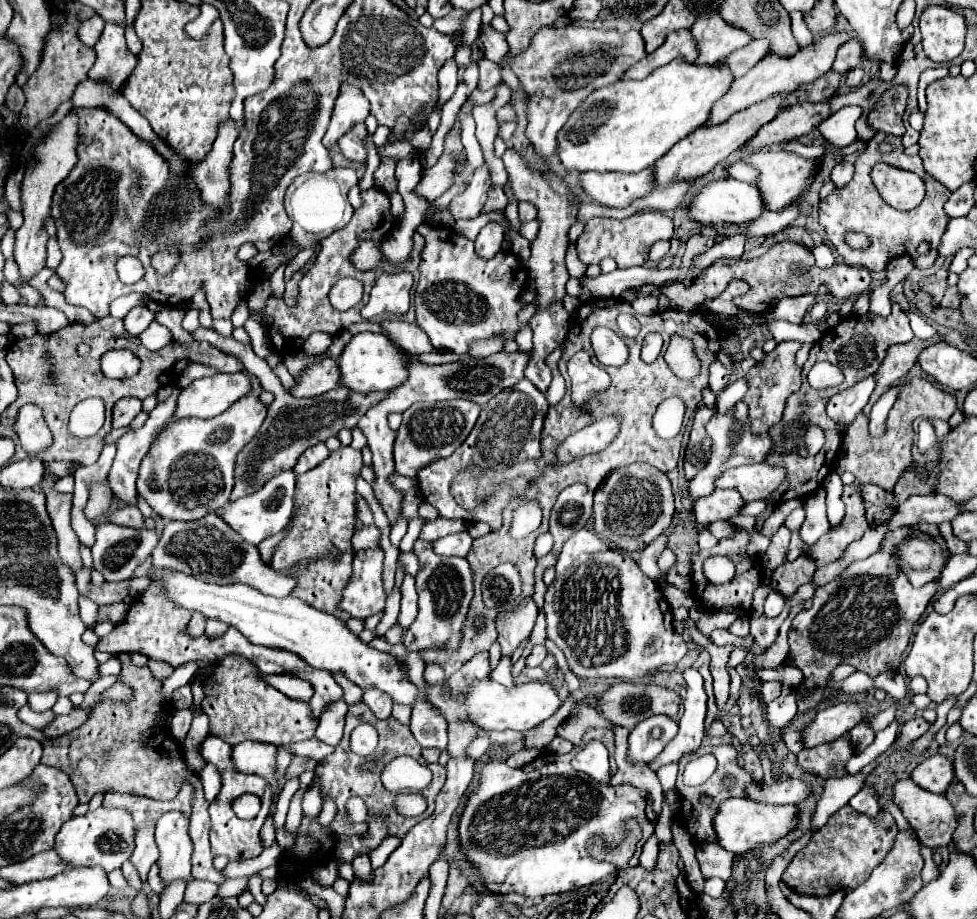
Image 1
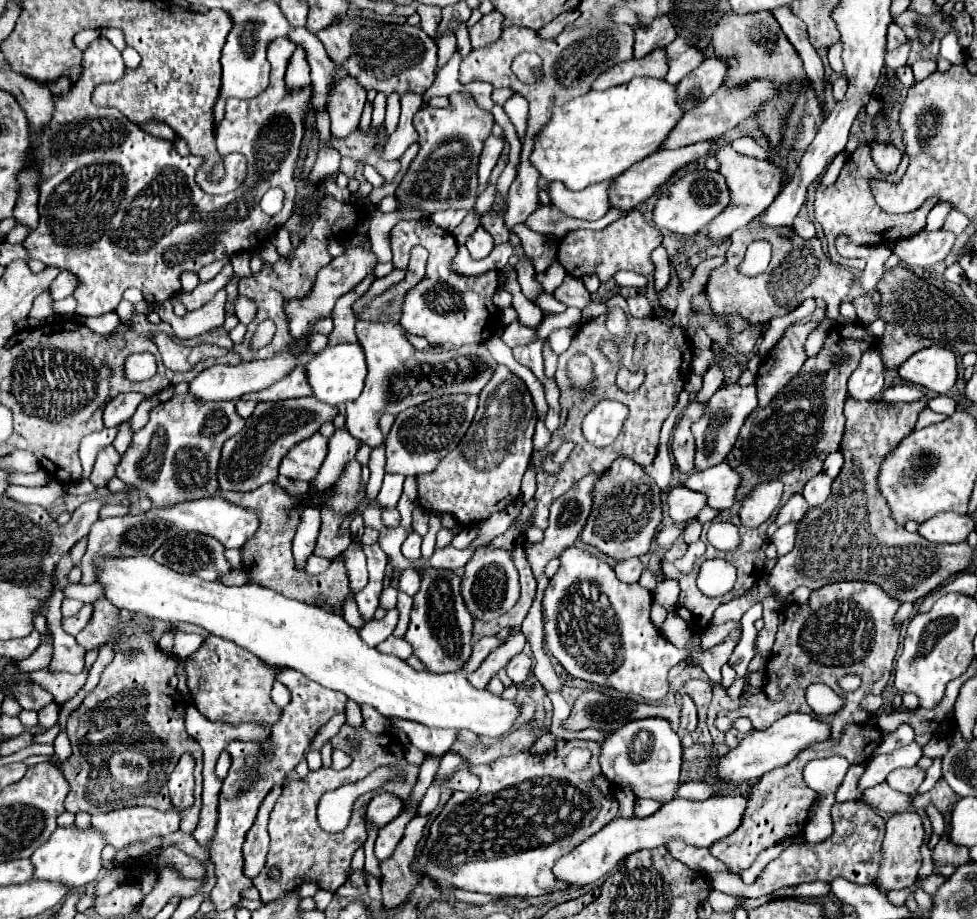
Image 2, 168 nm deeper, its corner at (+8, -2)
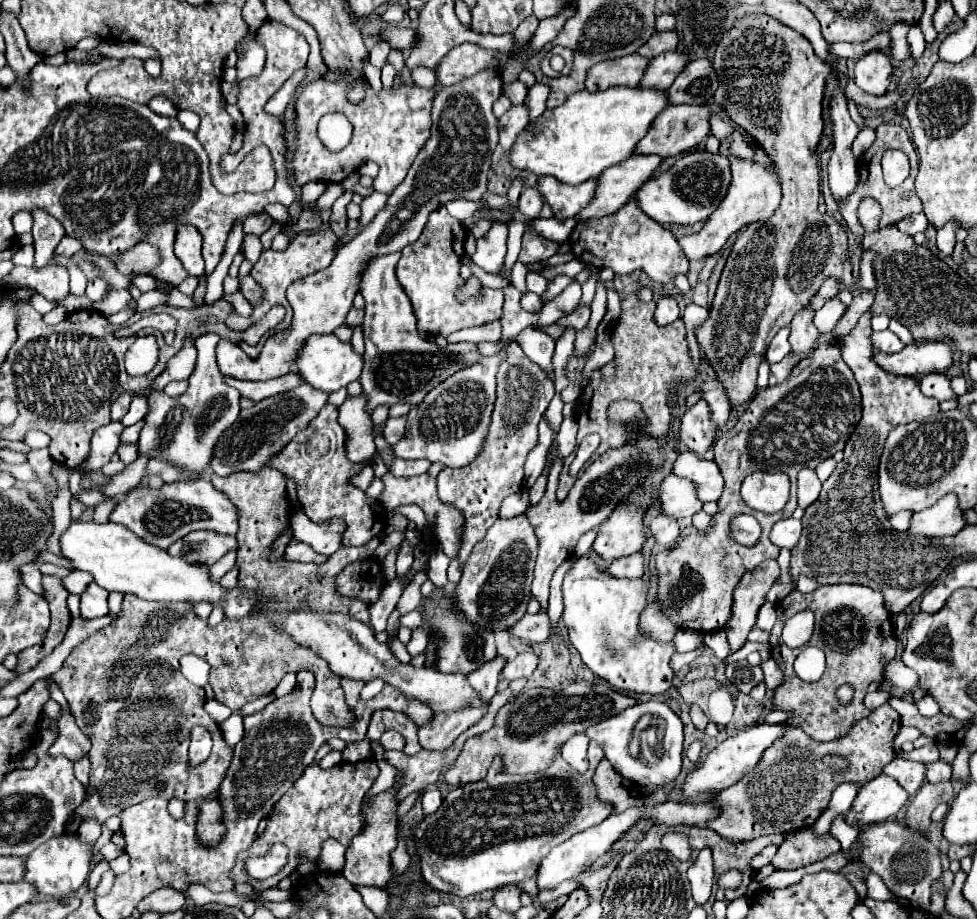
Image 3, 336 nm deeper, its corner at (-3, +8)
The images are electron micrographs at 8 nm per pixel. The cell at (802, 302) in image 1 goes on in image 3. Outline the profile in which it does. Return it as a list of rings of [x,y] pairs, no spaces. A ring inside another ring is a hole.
[[[827,278],[827,280],[823,282],[823,286],[821,286],[821,290],[819,290],[817,296],[821,296],[821,298],[833,298],[833,296],[839,292],[839,288],[841,288],[841,282],[839,282],[839,280]]]

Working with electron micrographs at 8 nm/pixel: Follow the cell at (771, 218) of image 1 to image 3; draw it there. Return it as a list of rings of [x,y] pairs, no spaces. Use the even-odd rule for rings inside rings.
[[[869,52],[855,64],[855,84],[867,94],[885,94],[891,84],[891,74],[891,60],[881,52]]]

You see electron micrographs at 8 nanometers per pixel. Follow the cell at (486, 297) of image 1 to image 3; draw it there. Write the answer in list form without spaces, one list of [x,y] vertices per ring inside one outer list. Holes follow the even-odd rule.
[[[441,206],[435,212],[431,212],[419,240],[401,250],[401,258],[397,264],[397,280],[401,282],[405,294],[413,304],[413,312],[417,316],[417,330],[421,334],[427,332],[427,334],[447,336],[455,330],[467,326],[483,326],[487,322],[501,318],[503,292],[499,290],[483,288],[477,296],[469,298],[463,304],[455,300],[457,290],[463,286],[463,280],[457,270],[463,256],[463,244],[465,244],[465,228],[461,226],[459,220],[449,216],[447,210]]]

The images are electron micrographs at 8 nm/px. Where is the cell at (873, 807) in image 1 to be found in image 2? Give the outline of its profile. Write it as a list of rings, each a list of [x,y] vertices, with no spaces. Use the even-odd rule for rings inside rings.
[[[854,764],[854,770],[846,774],[844,782],[840,784],[838,792],[836,792],[836,802],[850,802],[850,800],[860,800],[862,798],[862,790],[858,788],[858,782],[866,770],[864,764]]]

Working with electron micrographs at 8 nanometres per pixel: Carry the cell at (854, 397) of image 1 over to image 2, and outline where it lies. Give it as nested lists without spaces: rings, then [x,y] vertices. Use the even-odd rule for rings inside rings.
[[[868,350],[860,366],[848,380],[848,396],[852,400],[876,400],[884,386],[884,364],[878,350]]]

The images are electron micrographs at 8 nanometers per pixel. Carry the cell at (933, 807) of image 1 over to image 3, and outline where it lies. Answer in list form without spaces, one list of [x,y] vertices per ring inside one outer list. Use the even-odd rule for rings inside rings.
[[[885,774],[863,784],[845,814],[845,822],[851,826],[867,826],[887,822],[907,804],[907,792]]]

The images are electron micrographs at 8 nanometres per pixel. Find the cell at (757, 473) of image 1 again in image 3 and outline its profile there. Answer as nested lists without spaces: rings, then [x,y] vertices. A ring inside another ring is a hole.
[[[681,452],[673,464],[673,474],[695,484],[701,502],[717,502],[723,492],[723,476],[715,460],[699,458],[693,452]]]

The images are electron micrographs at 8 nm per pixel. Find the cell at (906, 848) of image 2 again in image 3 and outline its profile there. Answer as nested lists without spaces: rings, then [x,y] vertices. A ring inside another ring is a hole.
[[[951,780],[947,782],[925,782],[915,800],[911,802],[909,810],[907,810],[907,826],[919,834],[927,834],[929,826],[931,826],[931,812],[937,804],[941,802],[951,802],[953,800],[953,784]]]

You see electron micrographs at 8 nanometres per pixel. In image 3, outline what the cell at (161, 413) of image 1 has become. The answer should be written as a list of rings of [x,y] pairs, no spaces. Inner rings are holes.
[[[109,422],[107,426],[95,430],[93,438],[91,438],[91,452],[87,456],[87,460],[83,462],[83,466],[87,470],[101,470],[109,458],[117,452],[119,446],[119,436],[123,432],[123,424],[121,422]]]

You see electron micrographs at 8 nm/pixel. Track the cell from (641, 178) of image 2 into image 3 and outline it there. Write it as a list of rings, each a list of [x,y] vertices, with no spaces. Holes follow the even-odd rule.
[[[631,156],[629,160],[603,170],[597,178],[593,200],[575,218],[591,220],[617,212],[635,194],[635,190],[639,190],[653,176],[661,160],[663,158],[659,156]]]

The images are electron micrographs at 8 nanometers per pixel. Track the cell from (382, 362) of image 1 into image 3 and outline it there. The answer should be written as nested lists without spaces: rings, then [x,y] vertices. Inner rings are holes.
[[[313,334],[299,348],[295,358],[295,372],[309,382],[313,388],[323,392],[335,392],[345,388],[349,382],[357,380],[363,370],[363,356],[359,356],[351,344],[343,344],[335,334]]]

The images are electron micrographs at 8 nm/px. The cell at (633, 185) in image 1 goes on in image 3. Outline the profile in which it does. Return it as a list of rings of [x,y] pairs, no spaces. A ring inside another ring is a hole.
[[[543,176],[537,180],[537,190],[541,198],[551,206],[553,216],[557,220],[565,220],[577,216],[577,212],[591,202],[595,180],[587,180],[577,186],[567,186],[559,184],[557,180],[551,180],[551,176]]]

